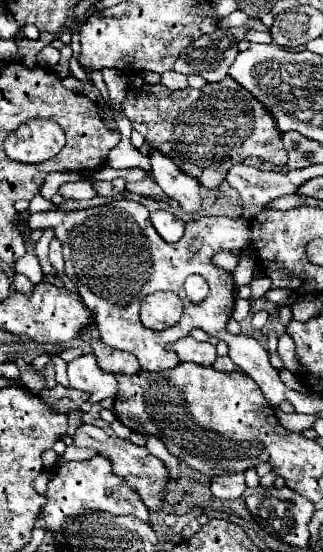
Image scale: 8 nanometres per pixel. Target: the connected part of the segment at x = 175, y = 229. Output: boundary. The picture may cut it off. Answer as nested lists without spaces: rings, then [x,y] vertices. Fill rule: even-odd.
[[[154,210],[150,214],[150,220],[152,220],[152,226],[166,242],[178,242],[184,234],[184,220],[176,218],[168,210]]]

